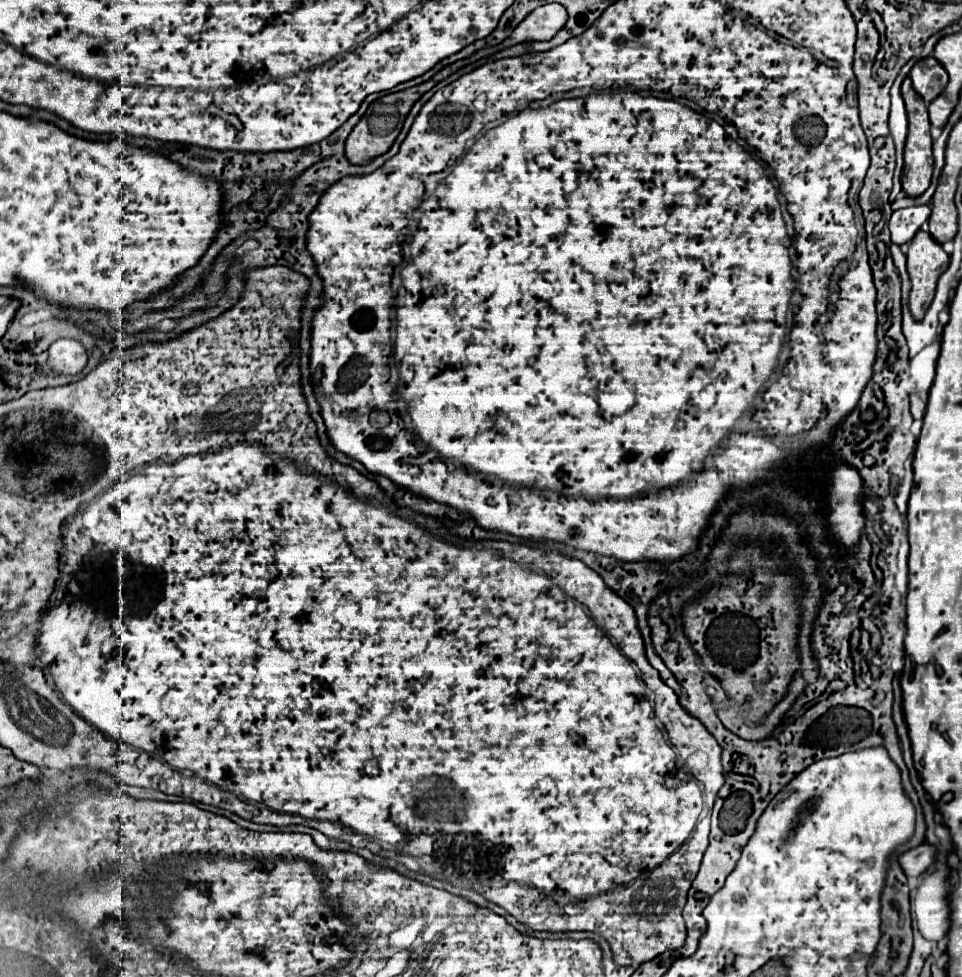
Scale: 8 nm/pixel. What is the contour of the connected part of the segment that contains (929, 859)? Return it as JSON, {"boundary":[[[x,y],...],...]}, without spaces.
{"boundary":[[[923,842],[921,846],[905,852],[899,858],[899,862],[901,862],[907,876],[921,876],[923,872],[927,872],[935,864],[935,854],[937,854],[935,846],[929,842]]]}

